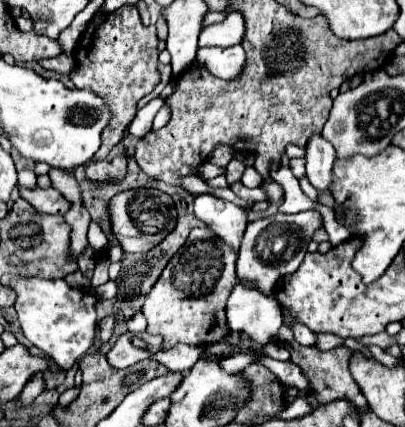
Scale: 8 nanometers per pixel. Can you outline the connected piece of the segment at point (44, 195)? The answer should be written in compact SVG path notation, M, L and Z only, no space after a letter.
M20 186L20 196L26 198L38 212L46 214L66 214L70 210L70 202L56 188L36 188L28 190Z

